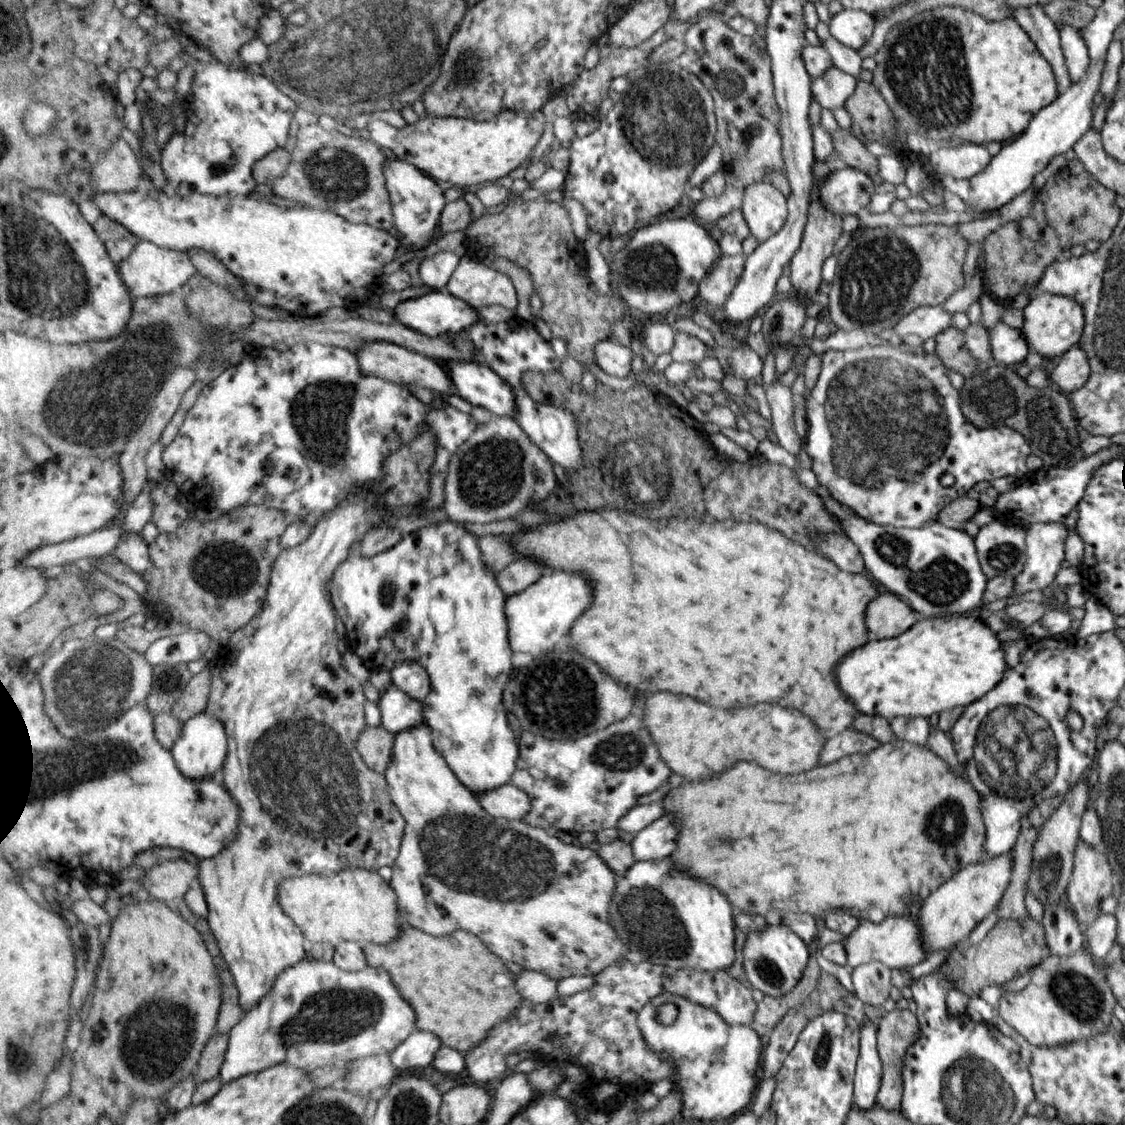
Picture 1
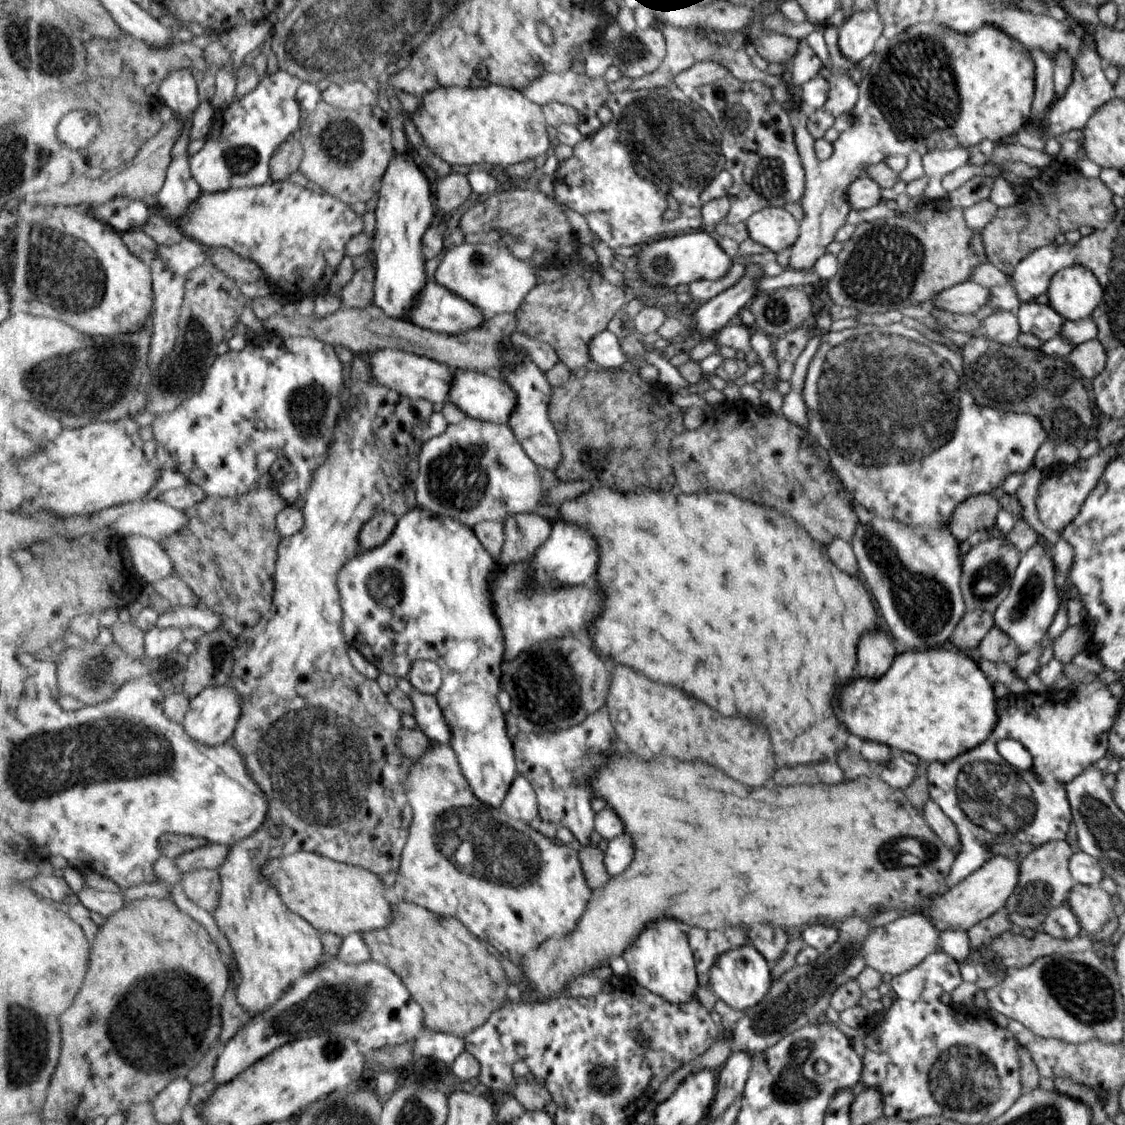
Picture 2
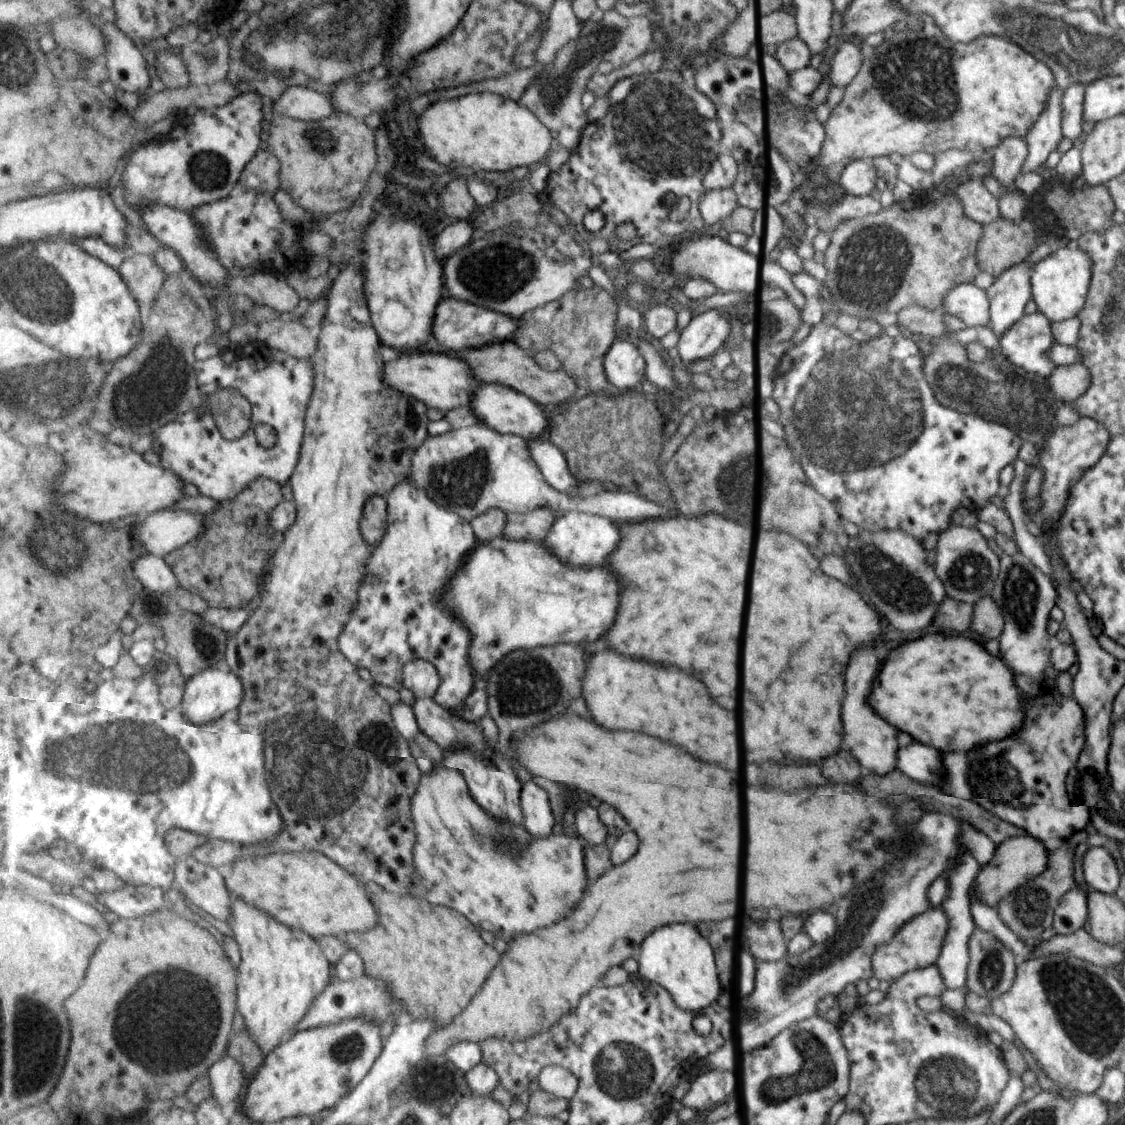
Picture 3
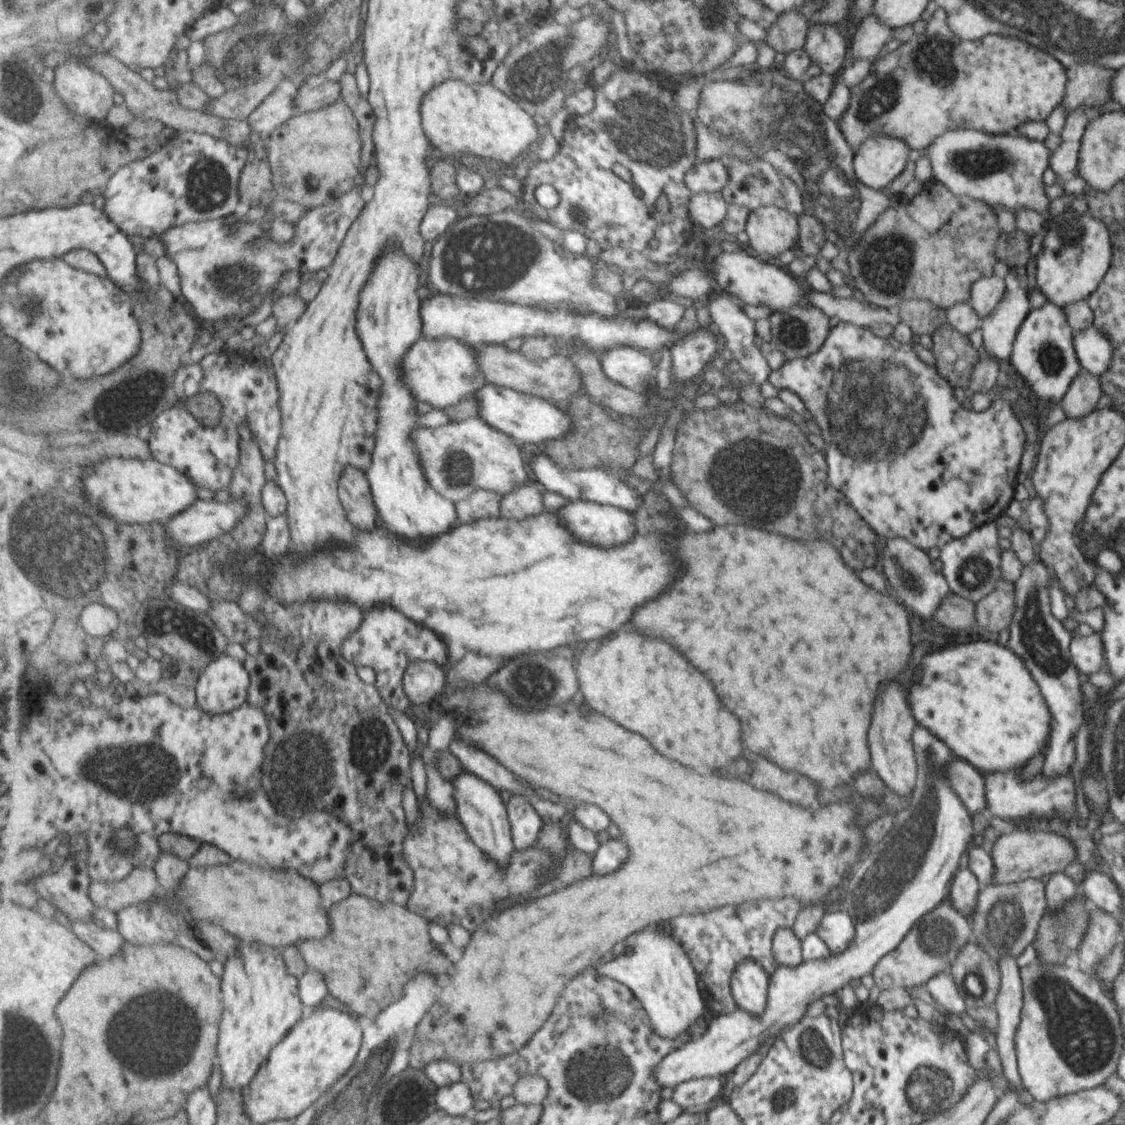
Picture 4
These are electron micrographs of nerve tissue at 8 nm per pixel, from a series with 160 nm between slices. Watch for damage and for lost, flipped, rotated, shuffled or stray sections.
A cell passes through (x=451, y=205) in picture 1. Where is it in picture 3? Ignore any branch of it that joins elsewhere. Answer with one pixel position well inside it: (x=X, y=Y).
(x=457, y=199)

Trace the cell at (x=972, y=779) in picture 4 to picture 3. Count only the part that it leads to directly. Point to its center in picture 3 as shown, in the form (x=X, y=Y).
(x=921, y=762)

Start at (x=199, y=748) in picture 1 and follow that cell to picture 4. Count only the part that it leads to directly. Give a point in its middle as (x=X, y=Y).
(x=226, y=685)

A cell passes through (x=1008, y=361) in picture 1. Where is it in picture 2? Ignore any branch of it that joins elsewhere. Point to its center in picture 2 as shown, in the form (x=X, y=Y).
(x=1043, y=321)

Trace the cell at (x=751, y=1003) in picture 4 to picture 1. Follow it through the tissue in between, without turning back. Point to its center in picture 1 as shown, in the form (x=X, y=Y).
(x=775, y=960)

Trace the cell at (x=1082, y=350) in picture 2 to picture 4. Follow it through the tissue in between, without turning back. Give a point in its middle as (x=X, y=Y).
(x=1084, y=395)

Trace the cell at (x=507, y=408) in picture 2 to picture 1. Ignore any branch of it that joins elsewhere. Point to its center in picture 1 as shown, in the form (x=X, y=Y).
(x=481, y=385)

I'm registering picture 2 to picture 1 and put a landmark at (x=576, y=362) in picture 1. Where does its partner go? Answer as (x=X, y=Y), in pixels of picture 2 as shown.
(x=557, y=350)

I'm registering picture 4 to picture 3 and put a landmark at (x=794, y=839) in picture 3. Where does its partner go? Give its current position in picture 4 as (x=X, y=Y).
(x=808, y=839)

